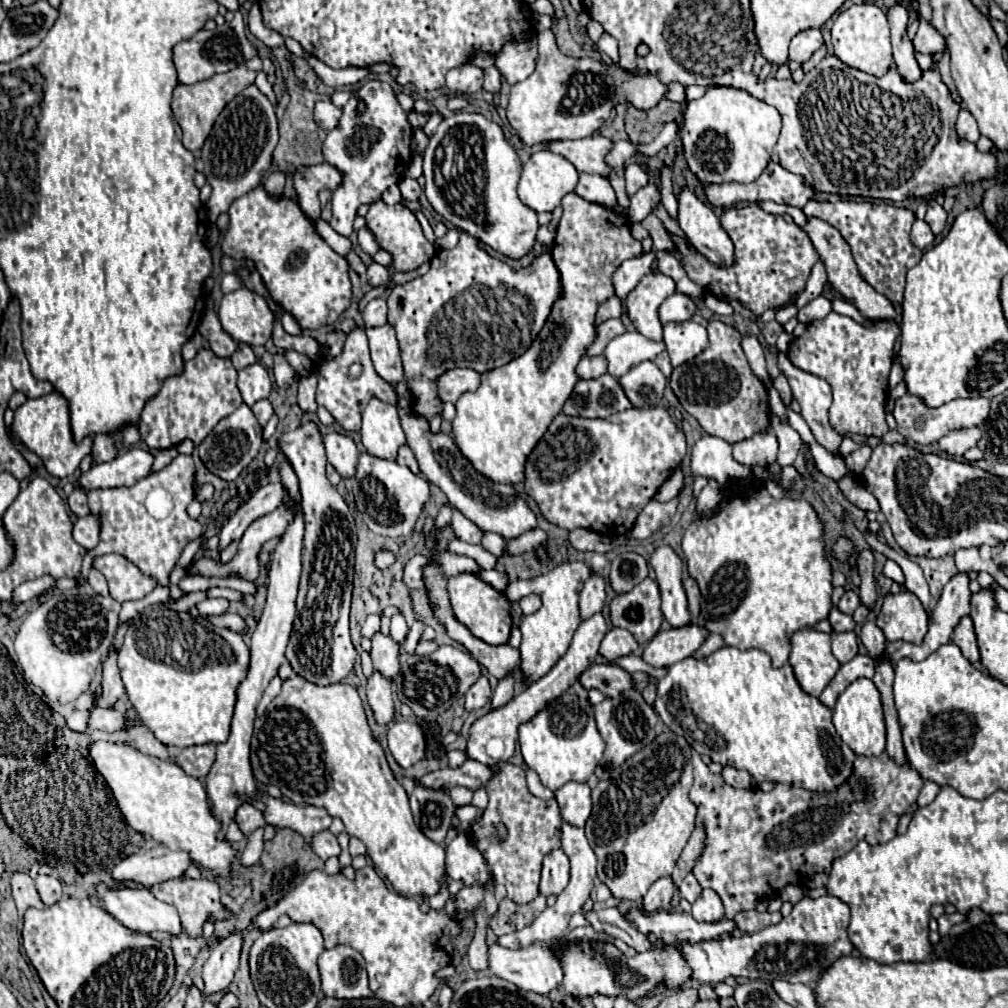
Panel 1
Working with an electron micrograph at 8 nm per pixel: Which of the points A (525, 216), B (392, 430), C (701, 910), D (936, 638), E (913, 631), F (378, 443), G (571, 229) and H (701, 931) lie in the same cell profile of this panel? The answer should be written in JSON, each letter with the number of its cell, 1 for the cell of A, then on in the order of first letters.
{"A":1,"B":2,"C":3,"D":4,"E":5,"F":2,"G":6,"H":7}

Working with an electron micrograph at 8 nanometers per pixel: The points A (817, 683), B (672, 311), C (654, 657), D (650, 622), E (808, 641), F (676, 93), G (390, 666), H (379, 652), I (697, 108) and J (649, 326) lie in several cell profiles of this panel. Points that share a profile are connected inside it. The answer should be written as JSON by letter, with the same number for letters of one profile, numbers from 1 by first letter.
{"A":1,"B":2,"C":3,"D":4,"E":1,"F":5,"G":6,"H":6,"I":7,"J":8}

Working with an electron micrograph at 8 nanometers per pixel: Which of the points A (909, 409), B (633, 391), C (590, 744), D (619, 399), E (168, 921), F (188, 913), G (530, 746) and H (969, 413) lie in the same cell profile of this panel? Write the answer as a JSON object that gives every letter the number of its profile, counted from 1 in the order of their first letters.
{"A":1,"B":2,"C":3,"D":4,"E":5,"F":6,"G":3,"H":1}

